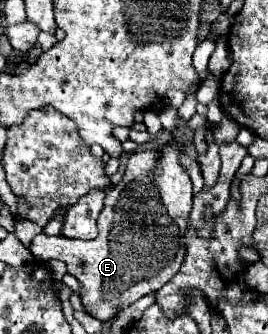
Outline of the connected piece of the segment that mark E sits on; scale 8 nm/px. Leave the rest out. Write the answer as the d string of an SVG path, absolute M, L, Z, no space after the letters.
M180 133L162 149L156 147L130 155L122 181L106 193L96 239L80 241L40 233L30 243L34 259L58 259L68 265L68 271L82 283L80 297L90 315L98 317L106 301L128 307L146 293L158 291L178 273L186 253L184 233L192 209L192 181L178 161L178 151L184 151L188 145L190 141Z

